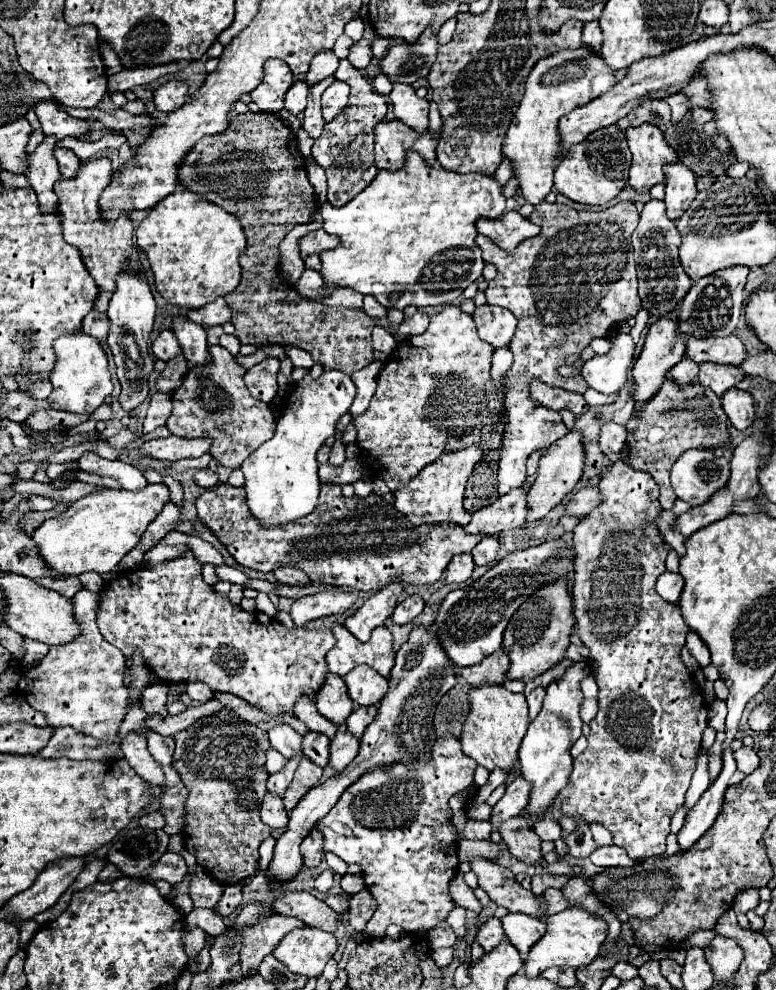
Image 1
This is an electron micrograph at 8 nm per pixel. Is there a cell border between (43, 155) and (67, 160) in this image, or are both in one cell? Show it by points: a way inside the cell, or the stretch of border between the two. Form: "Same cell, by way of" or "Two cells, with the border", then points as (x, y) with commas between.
Two cells, with the border (56, 147), (53, 149), (54, 160), (57, 160), (58, 168), (62, 176)

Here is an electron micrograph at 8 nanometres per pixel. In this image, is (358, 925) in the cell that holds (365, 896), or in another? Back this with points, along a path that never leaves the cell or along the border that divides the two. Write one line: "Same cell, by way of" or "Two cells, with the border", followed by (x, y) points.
Same cell, by way of (355, 911)

